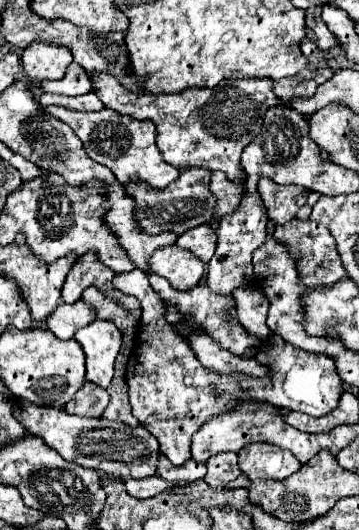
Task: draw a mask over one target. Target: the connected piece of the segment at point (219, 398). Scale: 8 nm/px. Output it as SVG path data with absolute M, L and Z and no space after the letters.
M133 269L129 273L115 275L115 287L121 293L133 295L141 303L141 327L137 335L137 345L127 369L129 401L137 421L157 437L161 453L173 463L183 465L191 459L191 437L203 421L209 417L227 413L235 409L241 401L259 401L287 411L301 411L311 417L323 417L331 413L343 393L341 377L337 375L331 357L321 353L307 353L287 345L281 337L267 337L255 355L259 365L269 367L267 377L249 377L241 373L219 375L201 365L201 361L191 353L191 347L167 325L163 317L163 301L151 289L149 277L143 269Z

